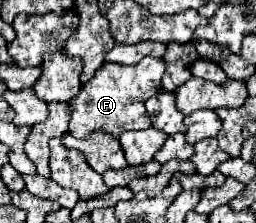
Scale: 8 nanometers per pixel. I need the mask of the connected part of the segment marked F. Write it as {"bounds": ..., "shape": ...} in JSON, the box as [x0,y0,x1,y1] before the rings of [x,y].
{"bounds":[68,57,166,139],"shape":[[[144,57],[140,63],[132,67],[104,63],[96,71],[96,75],[86,85],[82,85],[78,97],[74,97],[68,103],[72,113],[70,133],[78,139],[86,139],[90,133],[102,131],[118,139],[124,131],[148,129],[152,123],[150,115],[146,113],[144,101],[148,101],[150,97],[154,97],[154,93],[158,93],[158,89],[162,89],[160,79],[164,75],[164,67],[166,63],[162,57]]]}

